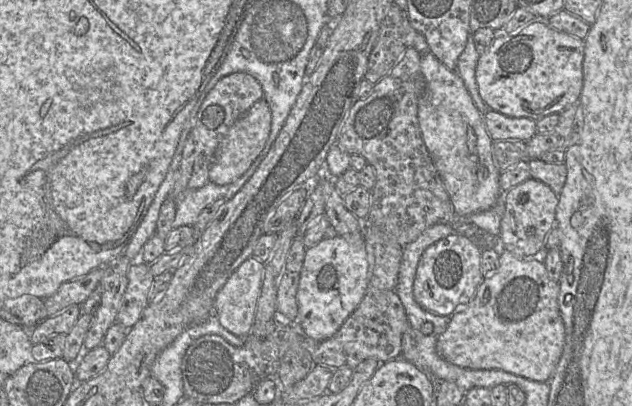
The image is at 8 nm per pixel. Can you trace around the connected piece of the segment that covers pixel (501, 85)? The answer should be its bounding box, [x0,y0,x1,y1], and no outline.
[476,20,584,121]

